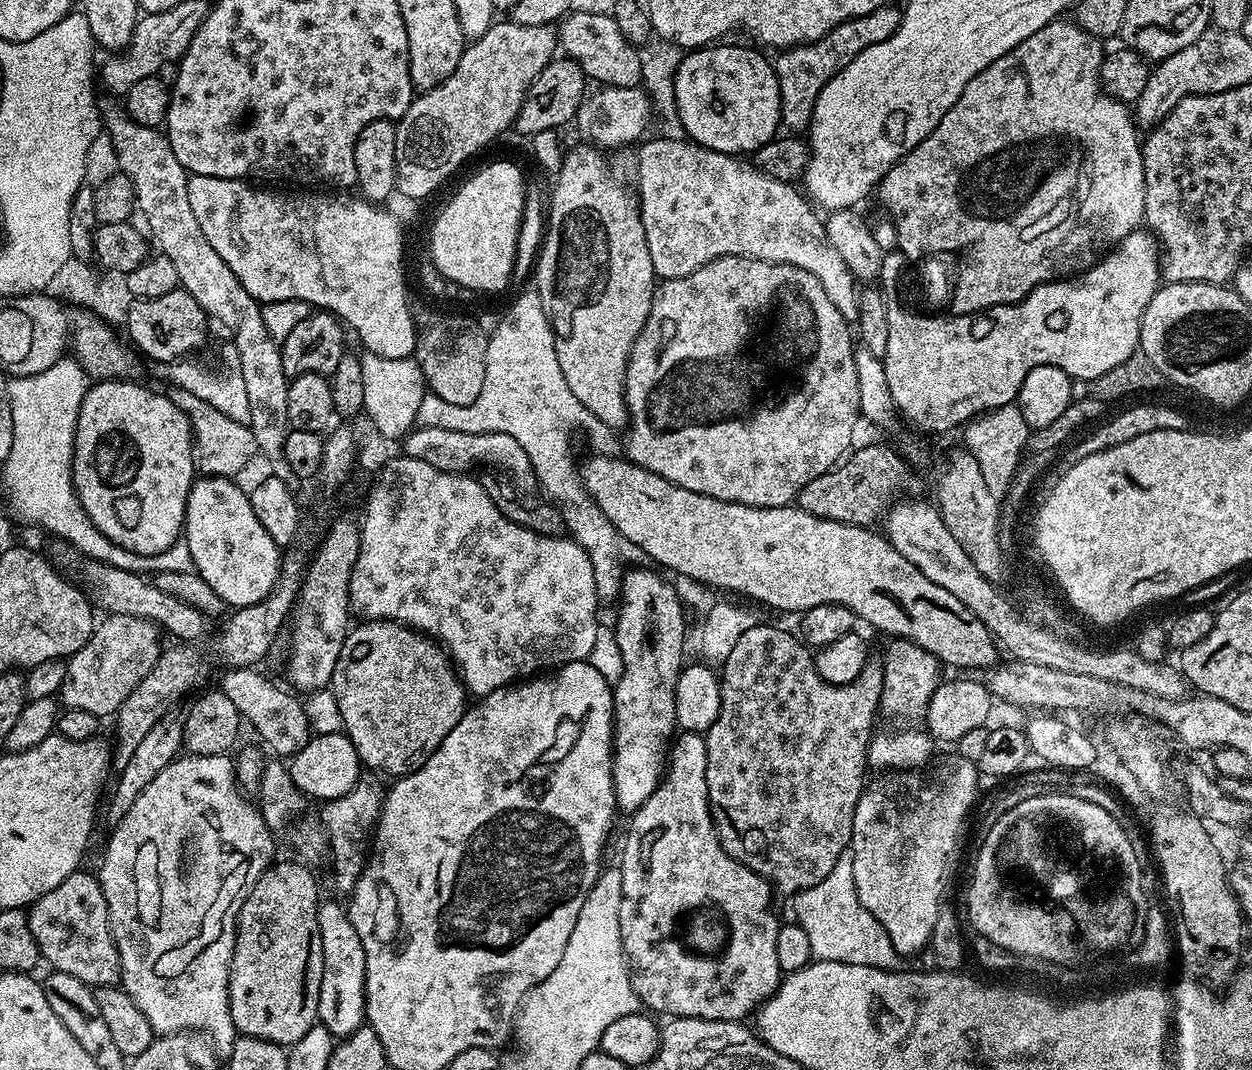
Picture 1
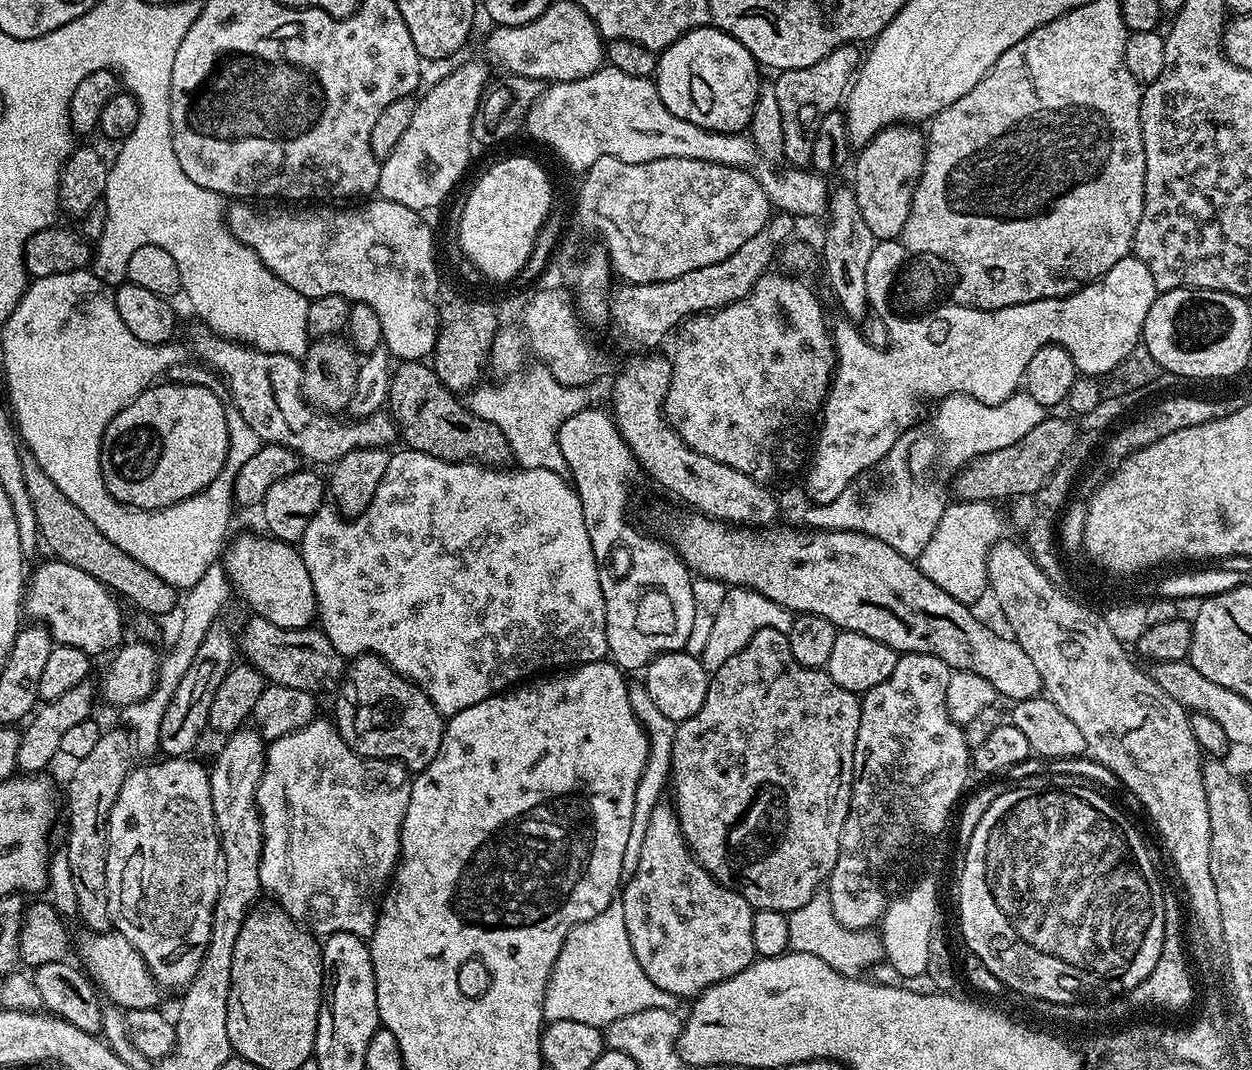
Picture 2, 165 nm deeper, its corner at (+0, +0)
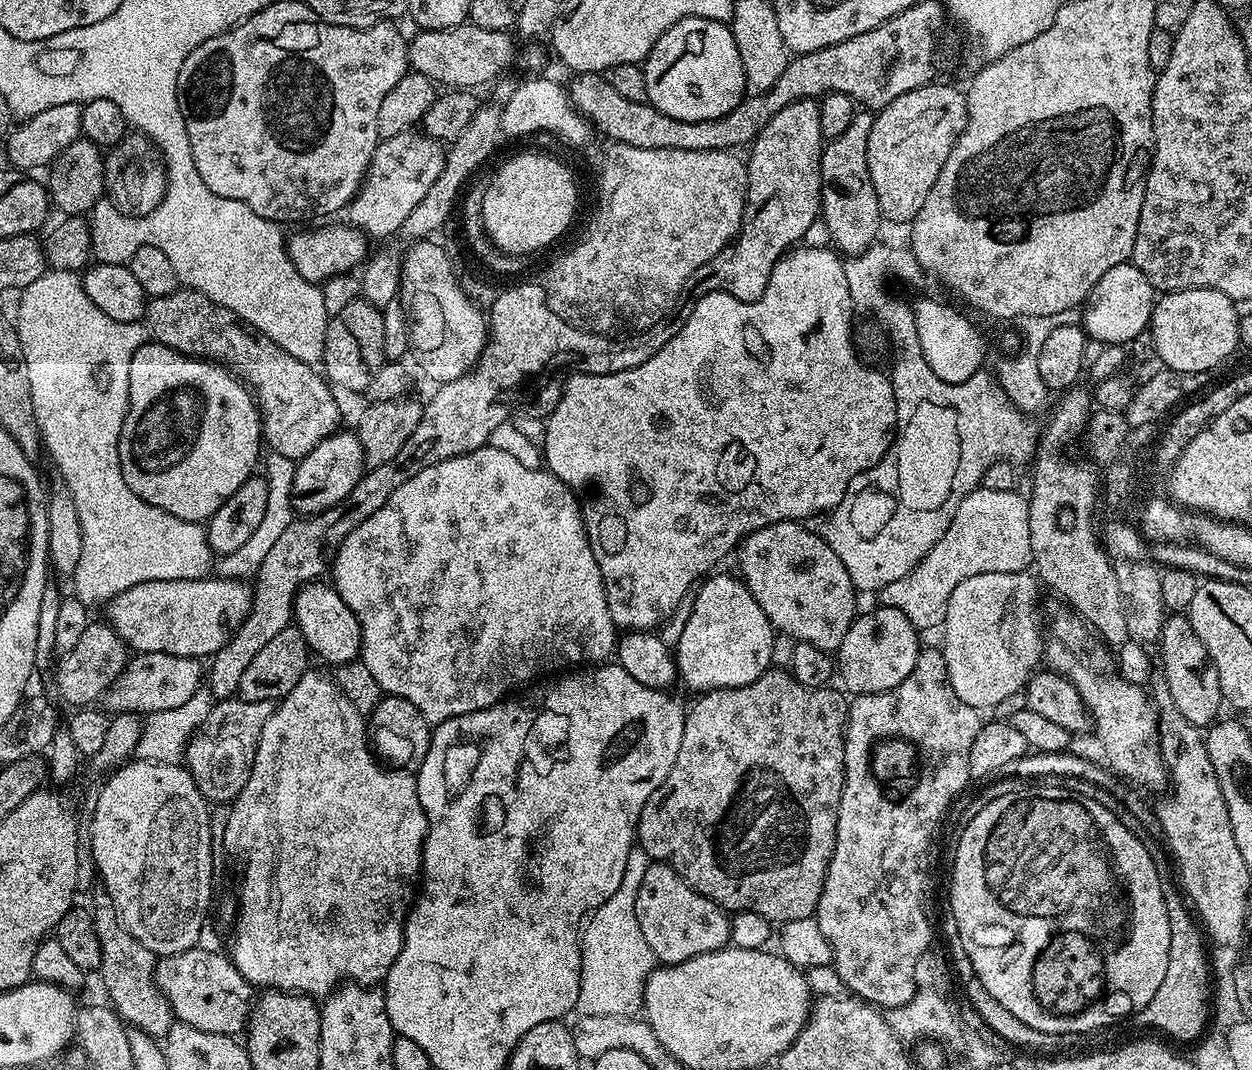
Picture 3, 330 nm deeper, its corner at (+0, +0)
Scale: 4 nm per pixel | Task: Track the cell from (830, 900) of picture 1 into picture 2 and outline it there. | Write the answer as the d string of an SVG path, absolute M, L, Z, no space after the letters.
M827 894L812 896L806 906L787 913L787 917L790 922L789 949L802 954L814 954L814 958L822 958L822 962L834 966L834 970L843 976L859 977L884 960L884 944L879 931L842 926L842 922L838 922L834 916Z

